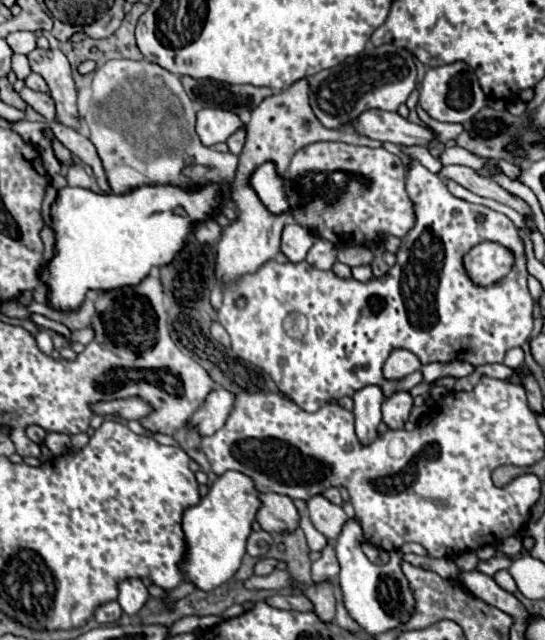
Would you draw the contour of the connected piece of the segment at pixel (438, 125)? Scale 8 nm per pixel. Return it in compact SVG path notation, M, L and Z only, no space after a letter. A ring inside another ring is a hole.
M417 106L415 110L417 110L419 118L421 118L431 130L437 130L437 134L441 134L441 142L443 142L443 144L449 142L449 140L455 140L455 138L463 132L463 124L445 124L445 122L437 122L437 120L433 120L421 106Z

